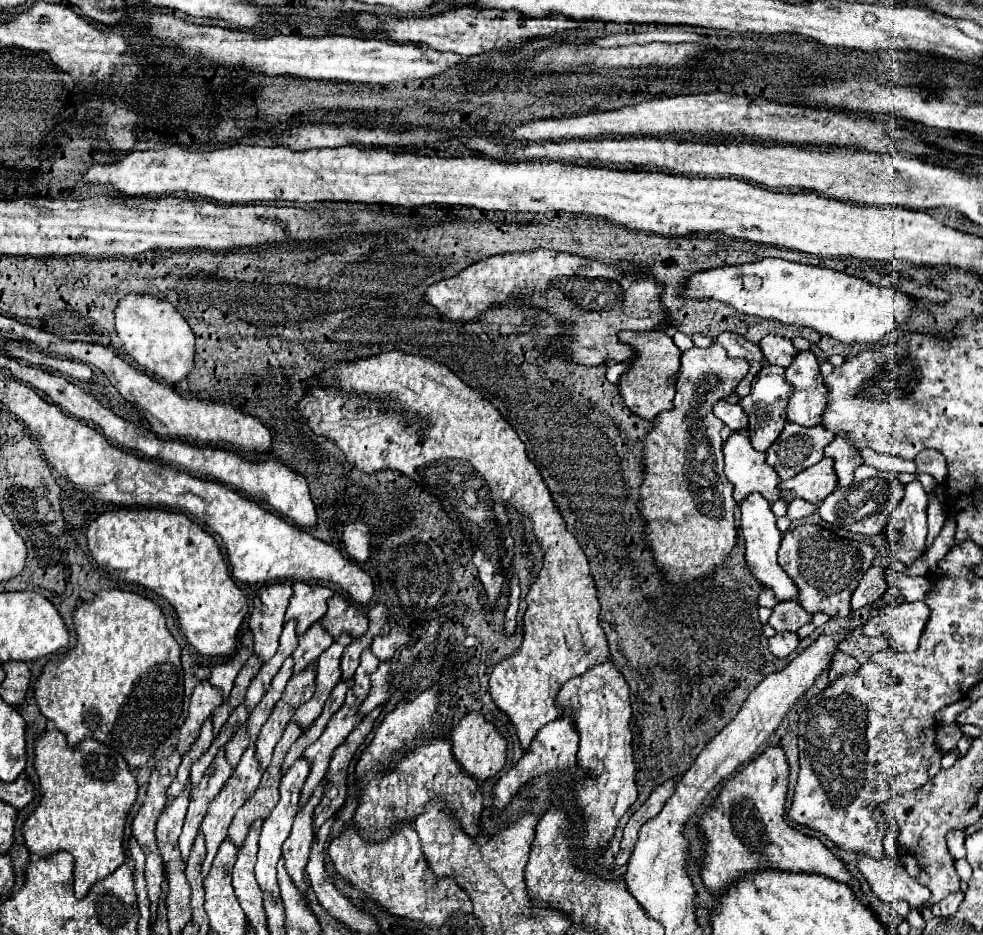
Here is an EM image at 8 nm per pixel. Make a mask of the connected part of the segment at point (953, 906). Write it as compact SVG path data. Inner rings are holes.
M962 891L948 895L946 899L942 899L940 903L936 903L932 907L932 915L950 915L950 913L958 911L958 905L962 903L962 899L964 899L964 893Z

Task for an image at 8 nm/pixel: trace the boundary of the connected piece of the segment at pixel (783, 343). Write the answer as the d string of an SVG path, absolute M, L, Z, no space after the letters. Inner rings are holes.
M768 335L760 341L760 349L766 357L766 361L770 365L780 365L780 367L788 367L794 357L798 355L798 349L792 345L790 339L784 339L784 337L778 337L778 335Z

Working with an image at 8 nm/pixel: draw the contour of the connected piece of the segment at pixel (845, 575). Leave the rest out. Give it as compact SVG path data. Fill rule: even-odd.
M806 525L784 533L778 549L778 565L788 573L788 577L796 585L798 603L808 613L846 617L850 613L850 597L864 571L872 565L874 555L876 551L872 545L840 539L832 531Z

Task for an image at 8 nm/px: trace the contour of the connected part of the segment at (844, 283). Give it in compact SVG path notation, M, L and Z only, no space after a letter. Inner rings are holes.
M764 259L752 265L694 273L684 289L684 297L716 299L748 315L790 325L806 325L842 343L876 343L914 313L914 303L908 295L876 287L840 271L790 263L784 259Z

